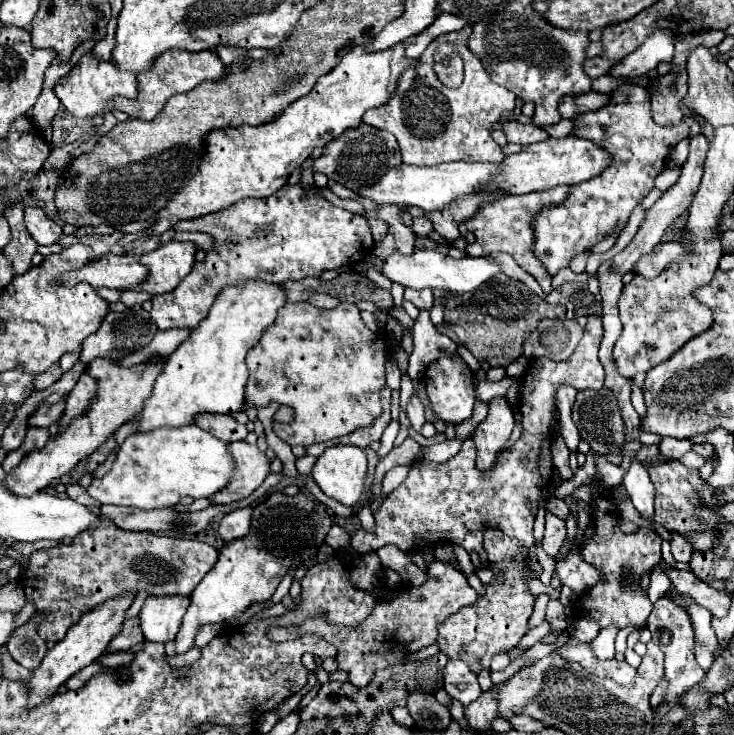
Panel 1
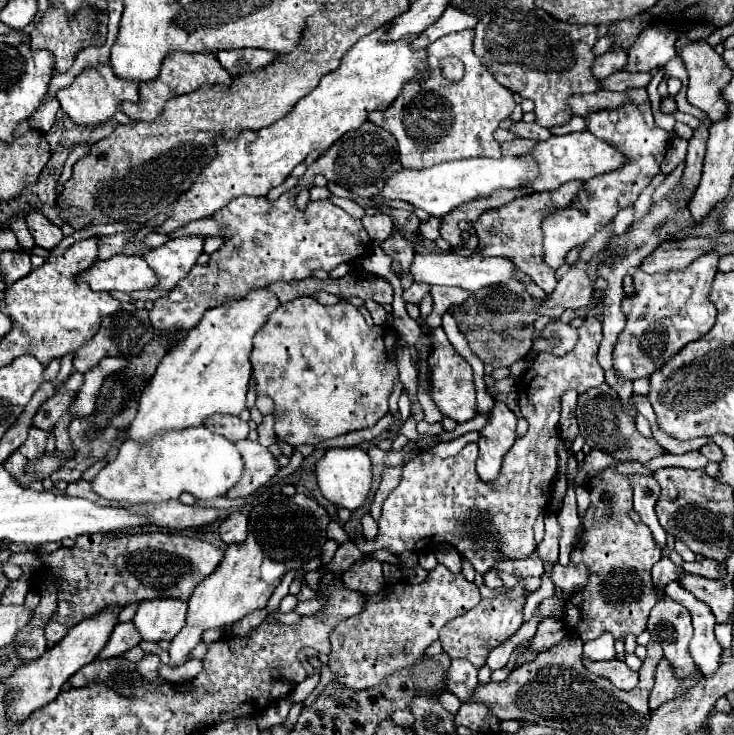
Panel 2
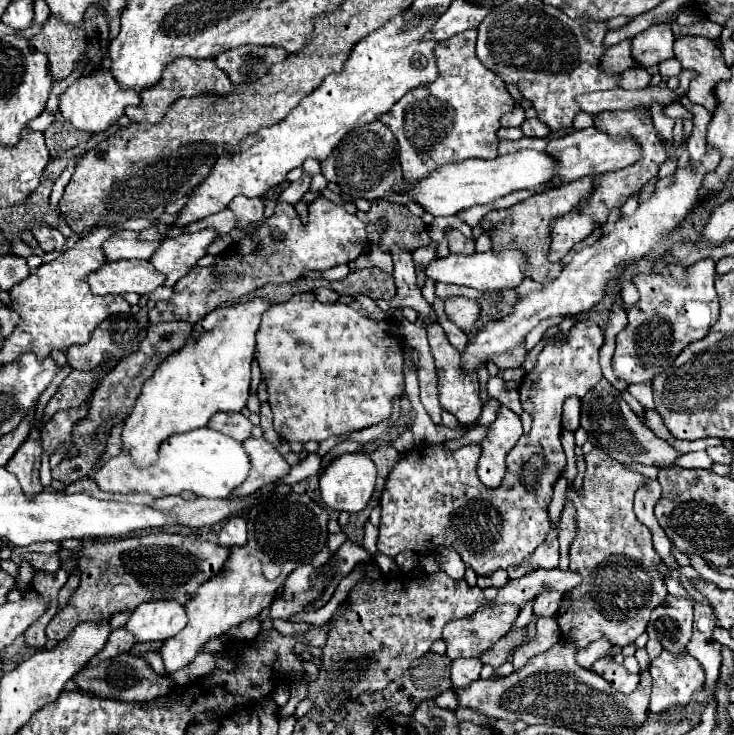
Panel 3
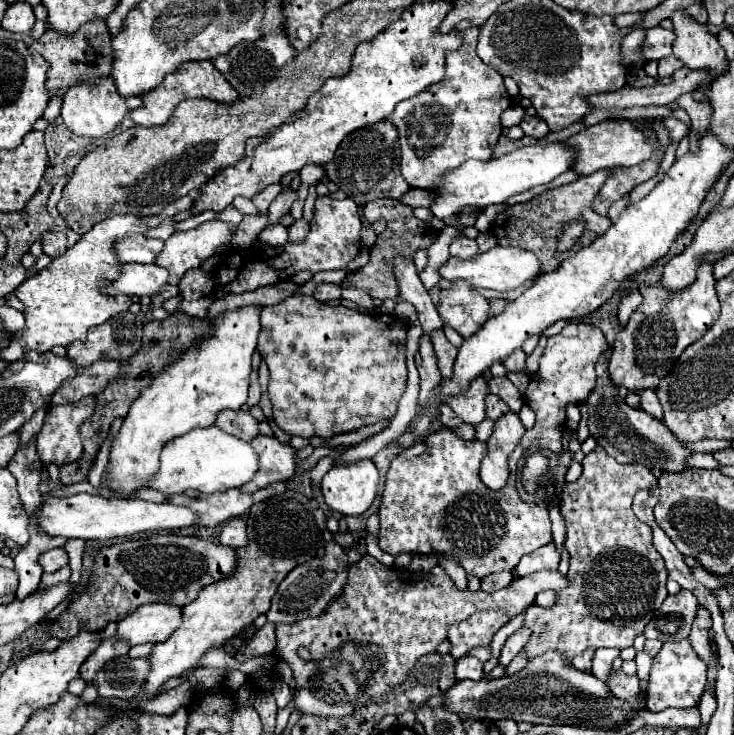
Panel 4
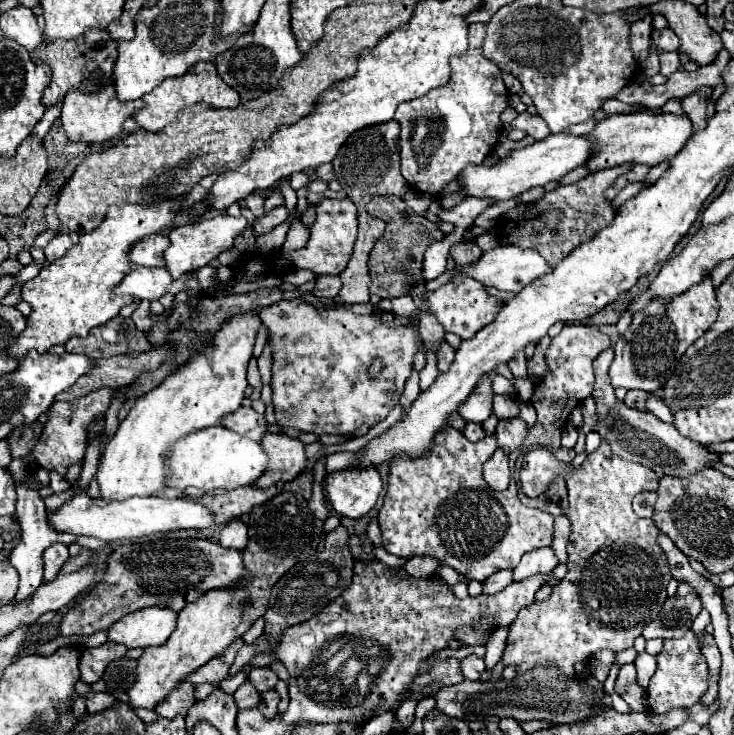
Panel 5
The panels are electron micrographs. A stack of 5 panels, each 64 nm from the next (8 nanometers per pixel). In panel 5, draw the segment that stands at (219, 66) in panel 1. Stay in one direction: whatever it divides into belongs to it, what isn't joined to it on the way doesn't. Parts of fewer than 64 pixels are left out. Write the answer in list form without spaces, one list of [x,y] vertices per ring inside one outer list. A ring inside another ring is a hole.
[[[198,62],[196,66],[190,66],[188,72],[180,78],[166,78],[160,86],[156,86],[156,90],[148,92],[144,98],[144,108],[140,108],[138,112],[134,112],[134,120],[140,128],[150,130],[150,132],[158,132],[164,126],[172,124],[178,116],[178,112],[184,106],[192,106],[196,102],[206,102],[210,106],[216,108],[234,108],[240,104],[240,96],[236,94],[236,90],[232,90],[216,72],[214,62]]]

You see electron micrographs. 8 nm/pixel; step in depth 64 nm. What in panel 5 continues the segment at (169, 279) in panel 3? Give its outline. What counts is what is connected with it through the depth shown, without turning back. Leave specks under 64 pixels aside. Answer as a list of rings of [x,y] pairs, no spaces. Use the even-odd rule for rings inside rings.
[[[216,216],[210,220],[202,220],[196,224],[188,224],[188,226],[180,226],[174,228],[170,232],[170,246],[164,252],[164,262],[166,262],[166,270],[172,274],[172,278],[180,278],[186,272],[194,272],[202,266],[206,266],[212,258],[216,258],[220,252],[232,248],[234,238],[246,228],[246,218],[232,218],[232,216]]]

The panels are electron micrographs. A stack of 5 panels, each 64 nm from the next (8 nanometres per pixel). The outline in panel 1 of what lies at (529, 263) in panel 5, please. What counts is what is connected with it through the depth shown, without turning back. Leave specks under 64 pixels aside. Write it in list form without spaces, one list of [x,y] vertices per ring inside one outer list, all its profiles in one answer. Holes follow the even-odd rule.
[[[416,250],[410,256],[392,254],[384,260],[384,266],[382,266],[382,274],[390,282],[396,282],[404,288],[414,288],[414,290],[442,288],[442,290],[450,290],[450,292],[458,292],[458,294],[476,290],[478,286],[488,282],[488,278],[492,278],[492,274],[498,274],[498,272],[500,272],[500,266],[486,258],[458,258],[456,260],[438,250]]]

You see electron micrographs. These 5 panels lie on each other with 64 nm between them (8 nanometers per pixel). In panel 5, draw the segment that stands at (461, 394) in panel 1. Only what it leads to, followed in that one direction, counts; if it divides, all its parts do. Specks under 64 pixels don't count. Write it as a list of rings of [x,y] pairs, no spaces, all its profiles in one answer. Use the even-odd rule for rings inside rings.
[[[442,340],[442,342],[438,344],[436,356],[438,356],[438,370],[440,370],[440,372],[446,372],[446,370],[450,368],[452,360],[454,360],[454,348],[452,348],[446,340]],[[490,376],[480,378],[480,382],[474,386],[472,394],[464,400],[464,404],[458,406],[458,414],[466,422],[484,422],[492,414],[492,380]]]

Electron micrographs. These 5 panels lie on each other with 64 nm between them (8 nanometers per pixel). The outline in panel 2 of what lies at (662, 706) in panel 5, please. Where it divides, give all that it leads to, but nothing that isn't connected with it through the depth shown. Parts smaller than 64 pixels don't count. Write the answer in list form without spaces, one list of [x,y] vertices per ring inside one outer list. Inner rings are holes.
[[[664,658],[660,662],[660,666],[656,668],[656,682],[654,688],[650,692],[650,710],[656,710],[660,704],[668,702],[670,698],[676,698],[678,694],[684,694],[684,690],[692,688],[692,684],[696,684],[696,678],[688,678],[688,680],[678,680],[672,674],[672,668],[668,666],[668,660]]]

